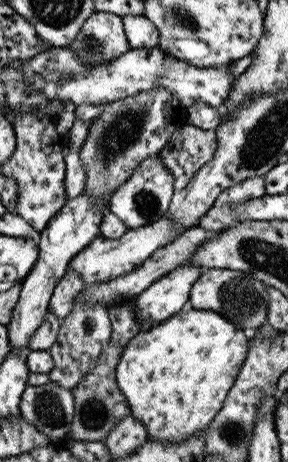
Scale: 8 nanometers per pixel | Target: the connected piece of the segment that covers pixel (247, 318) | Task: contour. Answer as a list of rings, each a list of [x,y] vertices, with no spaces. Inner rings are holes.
[[[207,269],[192,285],[189,300],[196,310],[213,310],[240,330],[258,330],[268,316],[267,286],[256,277],[236,270]]]

